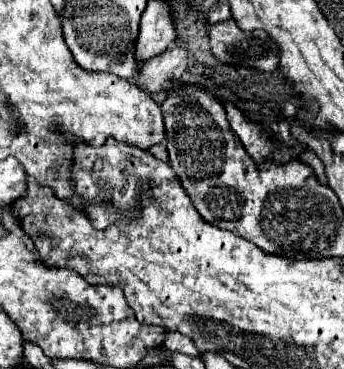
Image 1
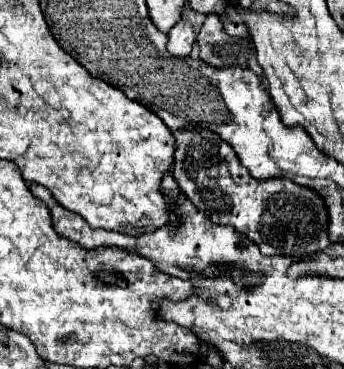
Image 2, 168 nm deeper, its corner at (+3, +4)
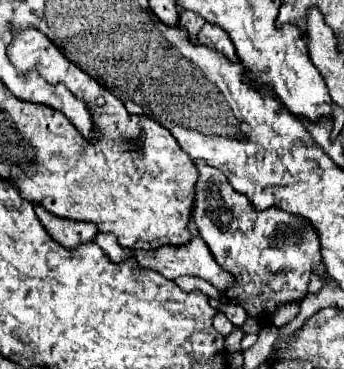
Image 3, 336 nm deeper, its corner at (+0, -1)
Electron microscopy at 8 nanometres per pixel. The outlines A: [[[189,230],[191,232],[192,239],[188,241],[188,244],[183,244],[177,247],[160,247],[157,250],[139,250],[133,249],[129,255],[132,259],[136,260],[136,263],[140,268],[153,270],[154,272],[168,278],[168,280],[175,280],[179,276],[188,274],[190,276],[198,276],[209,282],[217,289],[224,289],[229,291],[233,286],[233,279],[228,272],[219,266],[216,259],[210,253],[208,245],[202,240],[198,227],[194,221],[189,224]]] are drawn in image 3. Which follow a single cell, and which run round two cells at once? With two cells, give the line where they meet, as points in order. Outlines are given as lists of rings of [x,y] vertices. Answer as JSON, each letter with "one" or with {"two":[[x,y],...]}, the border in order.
{"A":"one"}

